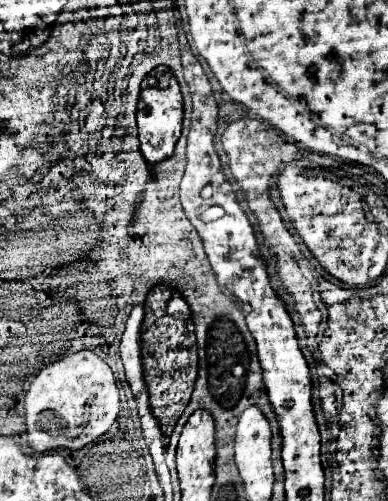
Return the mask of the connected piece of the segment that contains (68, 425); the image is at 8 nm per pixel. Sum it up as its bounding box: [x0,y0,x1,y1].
[25,350,119,452]

